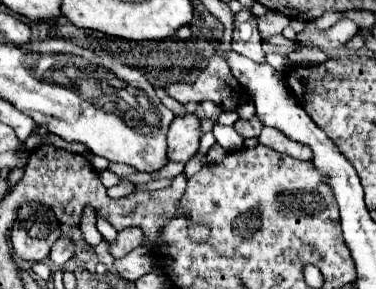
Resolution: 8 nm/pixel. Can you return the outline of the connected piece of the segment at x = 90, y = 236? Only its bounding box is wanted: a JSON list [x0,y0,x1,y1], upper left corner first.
[80,206,103,247]

